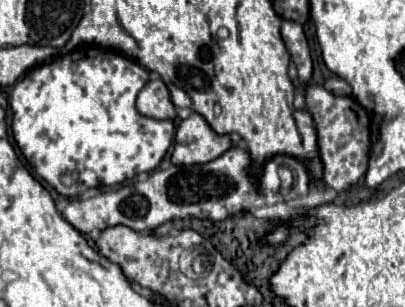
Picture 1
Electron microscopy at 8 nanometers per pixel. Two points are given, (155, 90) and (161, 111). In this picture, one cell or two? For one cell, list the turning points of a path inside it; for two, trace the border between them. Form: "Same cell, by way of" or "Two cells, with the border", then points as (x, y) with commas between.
Same cell, by way of (157, 112)

